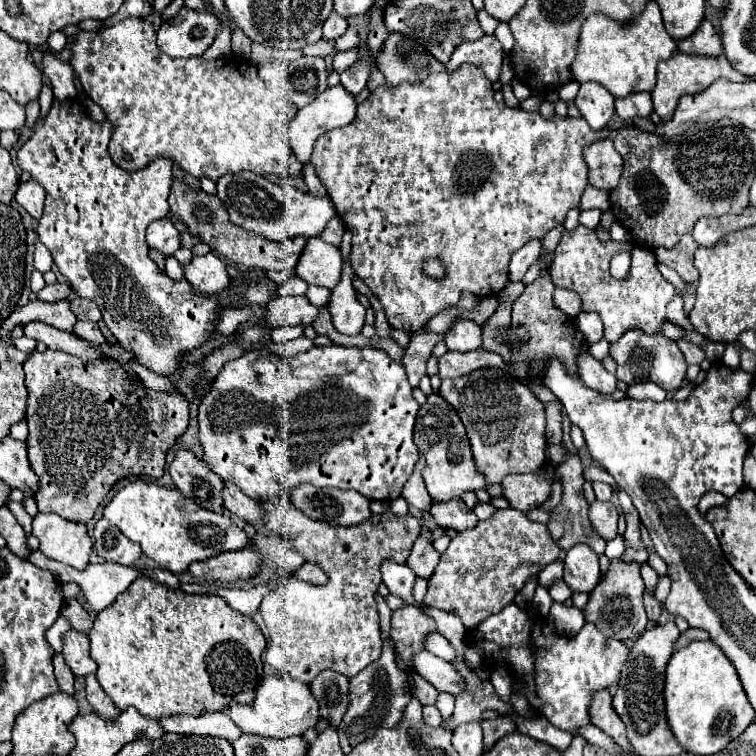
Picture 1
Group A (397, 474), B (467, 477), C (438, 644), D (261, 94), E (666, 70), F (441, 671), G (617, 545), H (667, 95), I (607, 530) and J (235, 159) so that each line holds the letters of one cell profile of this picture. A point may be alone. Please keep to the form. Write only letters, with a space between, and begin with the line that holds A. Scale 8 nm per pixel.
A
B
C
D J
E H
F
G
I

